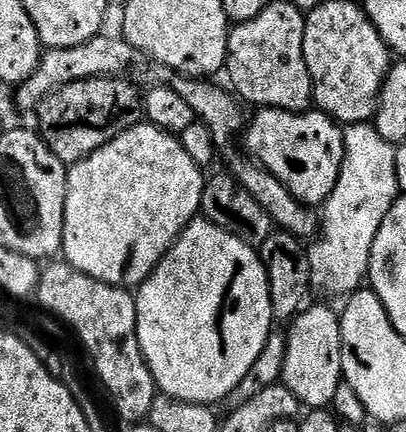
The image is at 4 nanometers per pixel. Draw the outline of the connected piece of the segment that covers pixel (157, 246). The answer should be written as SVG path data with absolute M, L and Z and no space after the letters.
M149 125L130 127L124 133L120 133L120 137L108 141L108 145L96 149L96 153L92 153L87 159L81 159L80 162L69 168L66 176L66 208L64 209L64 233L62 234L61 249L65 262L75 267L77 271L82 271L88 277L99 279L102 283L111 283L113 287L127 289L141 287L142 283L154 272L154 266L173 247L182 230L190 224L191 219L199 214L202 205L203 182L203 168L198 167L196 161L192 161L192 157L188 157L188 153L184 153L181 142L169 131L162 131L158 127Z

